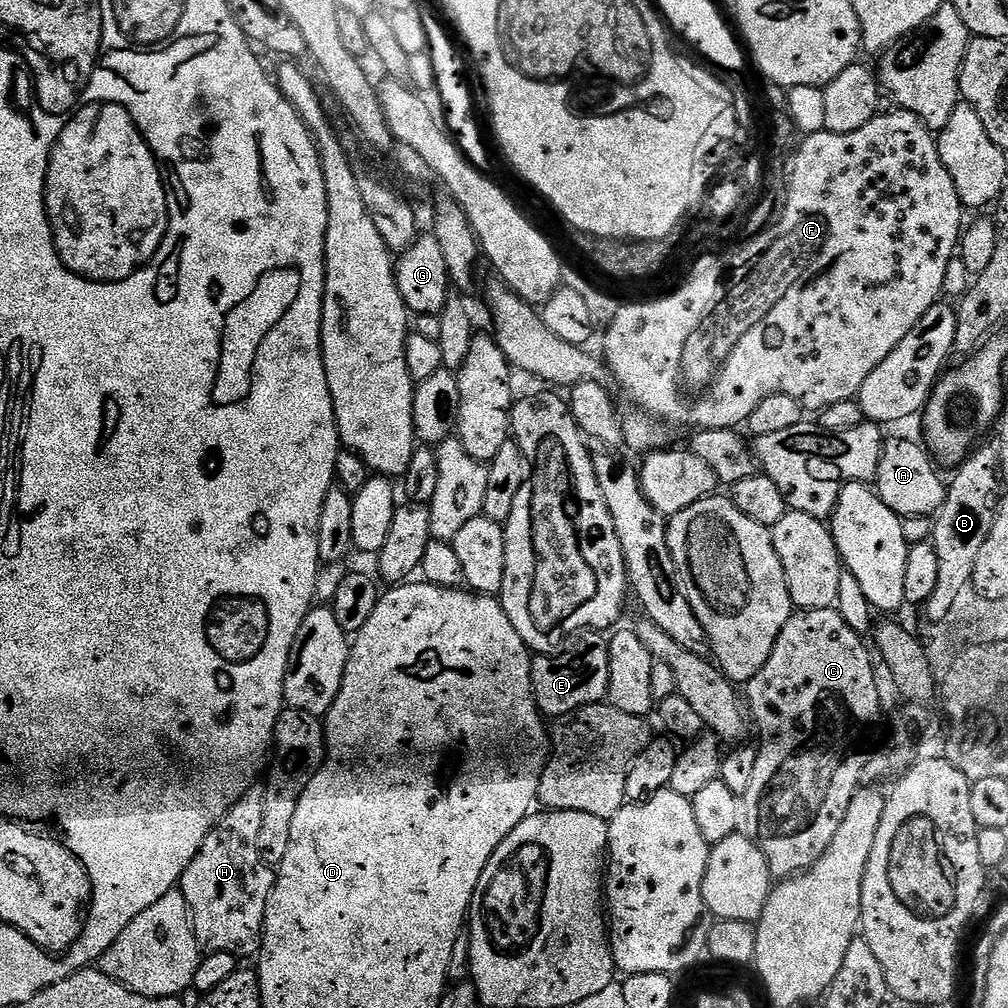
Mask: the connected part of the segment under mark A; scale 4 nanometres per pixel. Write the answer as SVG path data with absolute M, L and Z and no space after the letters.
M896 436L885 439L884 448L880 452L880 461L874 487L876 495L890 506L899 516L930 516L935 517L948 493L945 477L936 473L937 465L923 443L915 444L912 440L903 440Z

